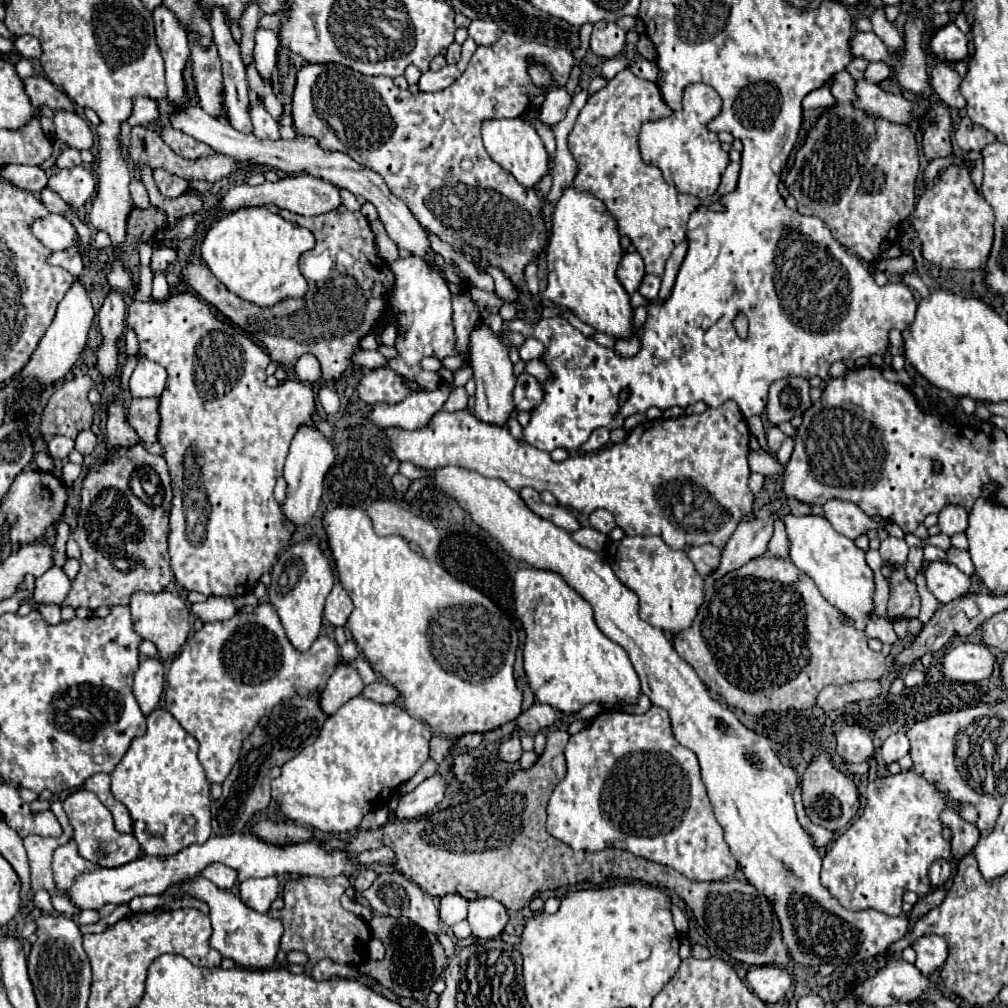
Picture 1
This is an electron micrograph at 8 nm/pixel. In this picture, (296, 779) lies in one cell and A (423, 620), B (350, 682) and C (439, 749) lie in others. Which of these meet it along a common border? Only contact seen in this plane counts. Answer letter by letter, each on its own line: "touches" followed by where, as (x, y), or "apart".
A: touches (418, 718)
B: touches (344, 703)
C: touches (428, 746)

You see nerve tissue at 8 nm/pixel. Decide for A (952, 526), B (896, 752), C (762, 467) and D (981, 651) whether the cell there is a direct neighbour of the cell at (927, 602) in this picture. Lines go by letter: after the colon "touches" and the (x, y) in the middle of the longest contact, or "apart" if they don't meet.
A: apart
B: apart
C: apart
D: apart

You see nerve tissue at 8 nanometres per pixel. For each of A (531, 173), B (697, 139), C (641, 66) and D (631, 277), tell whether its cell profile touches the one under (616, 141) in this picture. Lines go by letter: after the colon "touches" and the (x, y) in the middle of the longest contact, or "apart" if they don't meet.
A: apart
B: touches (656, 165)
C: touches (640, 77)
D: touches (642, 260)

